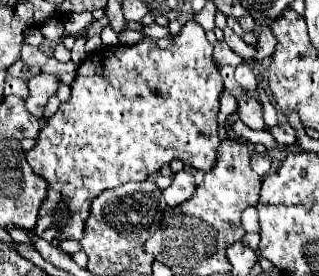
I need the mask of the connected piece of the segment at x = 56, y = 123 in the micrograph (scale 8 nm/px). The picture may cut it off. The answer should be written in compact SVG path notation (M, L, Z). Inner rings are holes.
M194 20L186 22L182 34L174 36L174 46L170 50L162 50L156 42L144 38L134 46L112 46L92 52L78 66L70 90L70 100L60 104L58 112L46 120L36 138L36 146L26 152L32 170L48 180L46 202L42 202L38 224L34 228L34 234L42 236L42 240L58 246L60 238L80 240L94 196L126 182L148 180L174 158L202 172L214 168L220 146L216 112L224 82L212 56L212 44L206 40L202 26Z

